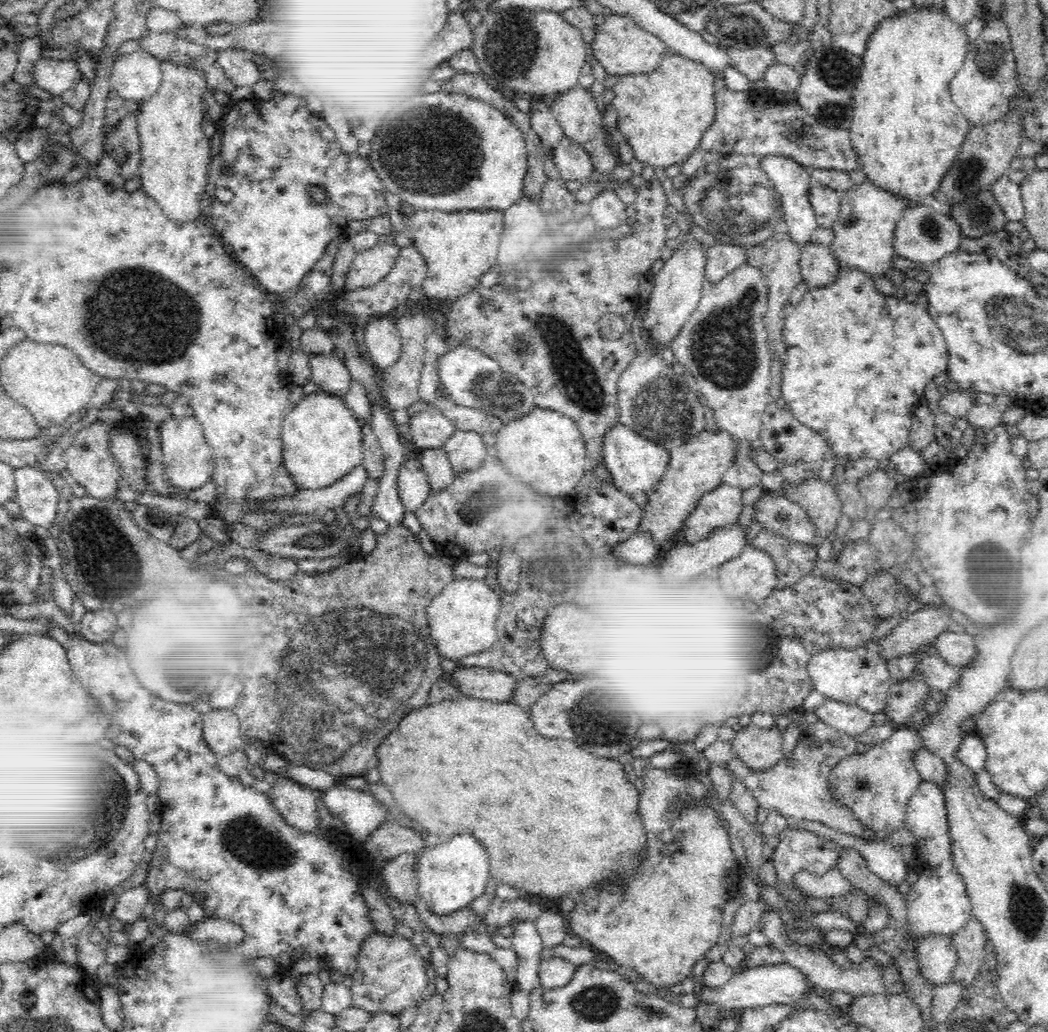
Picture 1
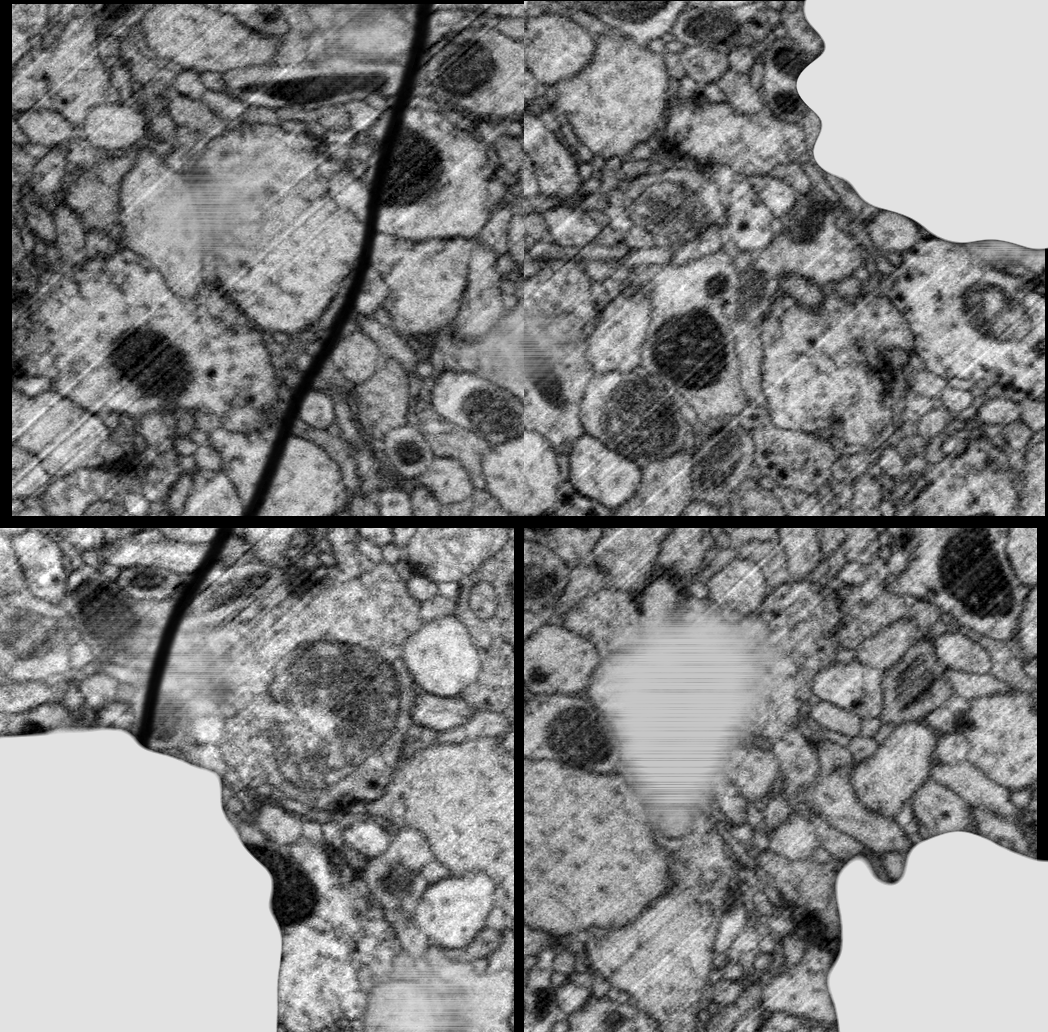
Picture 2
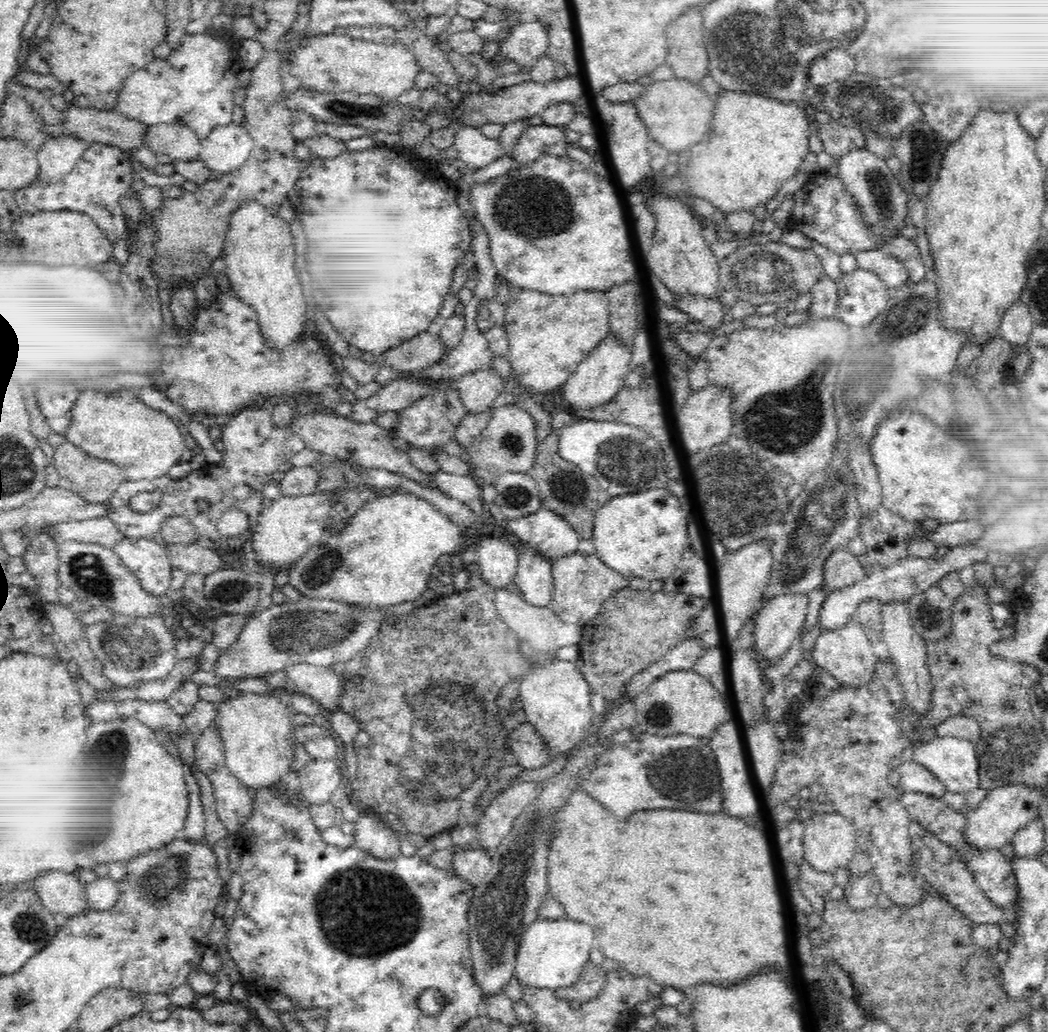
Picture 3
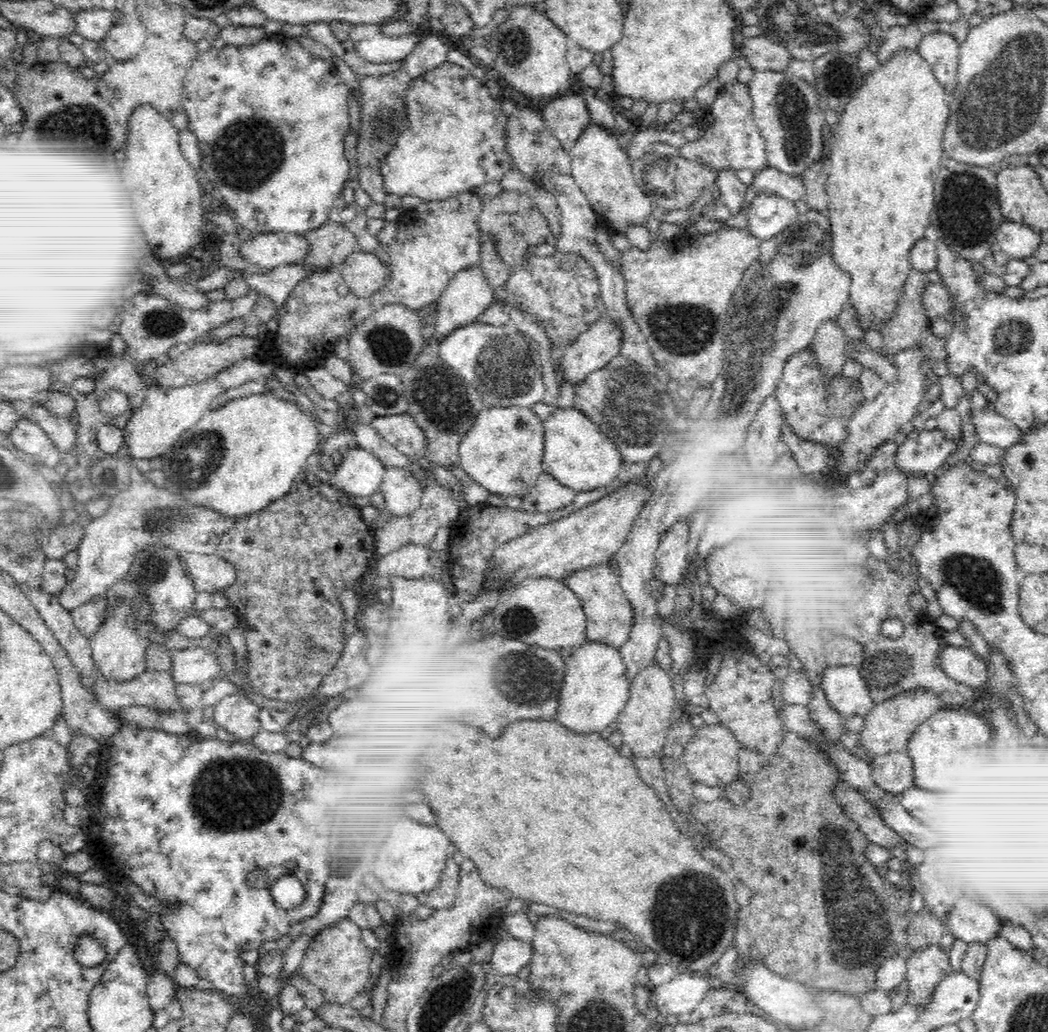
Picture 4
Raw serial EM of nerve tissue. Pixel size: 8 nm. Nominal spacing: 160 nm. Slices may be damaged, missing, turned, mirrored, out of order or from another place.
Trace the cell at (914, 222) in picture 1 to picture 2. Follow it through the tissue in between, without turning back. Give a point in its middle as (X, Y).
(894, 232)

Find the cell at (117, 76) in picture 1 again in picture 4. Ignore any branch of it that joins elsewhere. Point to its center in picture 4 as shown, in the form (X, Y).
(124, 42)

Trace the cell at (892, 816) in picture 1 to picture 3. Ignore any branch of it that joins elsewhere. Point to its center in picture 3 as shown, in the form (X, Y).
(1009, 808)

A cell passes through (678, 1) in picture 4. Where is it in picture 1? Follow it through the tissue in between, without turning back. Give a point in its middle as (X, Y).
(663, 115)

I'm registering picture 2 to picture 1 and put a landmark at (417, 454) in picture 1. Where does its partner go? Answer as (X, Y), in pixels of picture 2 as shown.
(400, 475)

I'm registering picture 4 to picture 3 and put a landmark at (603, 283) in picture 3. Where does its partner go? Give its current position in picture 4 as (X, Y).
(479, 188)

